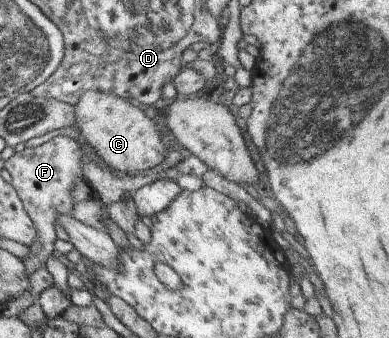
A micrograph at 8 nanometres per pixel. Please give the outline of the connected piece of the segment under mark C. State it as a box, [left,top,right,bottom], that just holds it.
[73,91,167,174]

